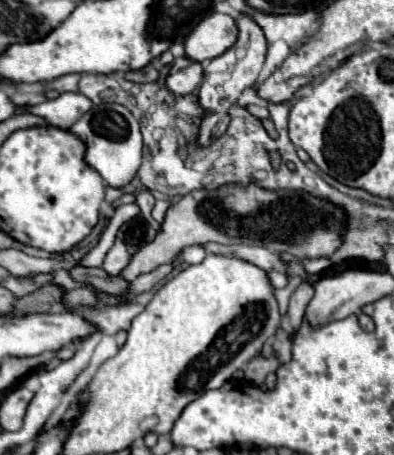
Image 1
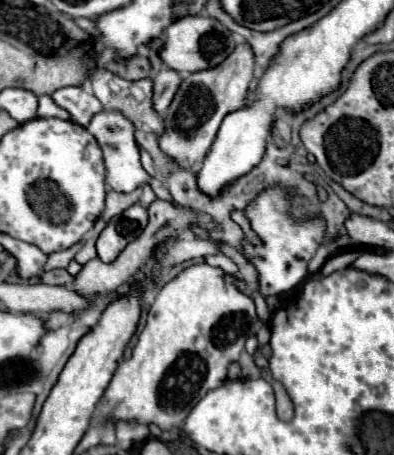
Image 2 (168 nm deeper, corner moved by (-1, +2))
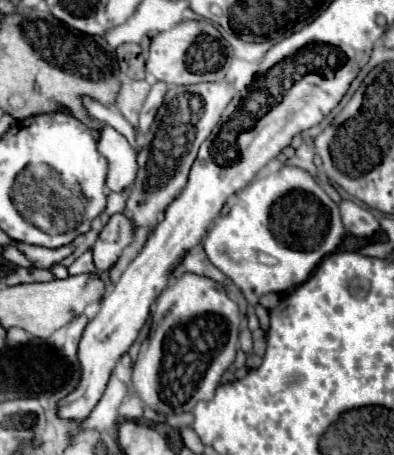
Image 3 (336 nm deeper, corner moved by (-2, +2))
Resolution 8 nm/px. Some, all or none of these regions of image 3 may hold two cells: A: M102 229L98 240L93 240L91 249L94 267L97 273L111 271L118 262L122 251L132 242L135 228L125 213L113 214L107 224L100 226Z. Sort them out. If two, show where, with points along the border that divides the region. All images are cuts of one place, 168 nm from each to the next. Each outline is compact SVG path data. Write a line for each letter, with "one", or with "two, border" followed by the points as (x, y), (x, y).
A: one

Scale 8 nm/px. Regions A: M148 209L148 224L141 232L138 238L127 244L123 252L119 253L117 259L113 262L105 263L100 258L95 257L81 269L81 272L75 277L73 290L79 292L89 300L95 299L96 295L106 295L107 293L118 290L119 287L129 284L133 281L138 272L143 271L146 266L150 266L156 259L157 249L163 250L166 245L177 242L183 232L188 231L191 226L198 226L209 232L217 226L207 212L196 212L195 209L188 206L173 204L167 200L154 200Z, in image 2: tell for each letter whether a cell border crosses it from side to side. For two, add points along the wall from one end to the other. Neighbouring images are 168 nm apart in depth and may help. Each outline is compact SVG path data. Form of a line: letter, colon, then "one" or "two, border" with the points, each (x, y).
A: one

